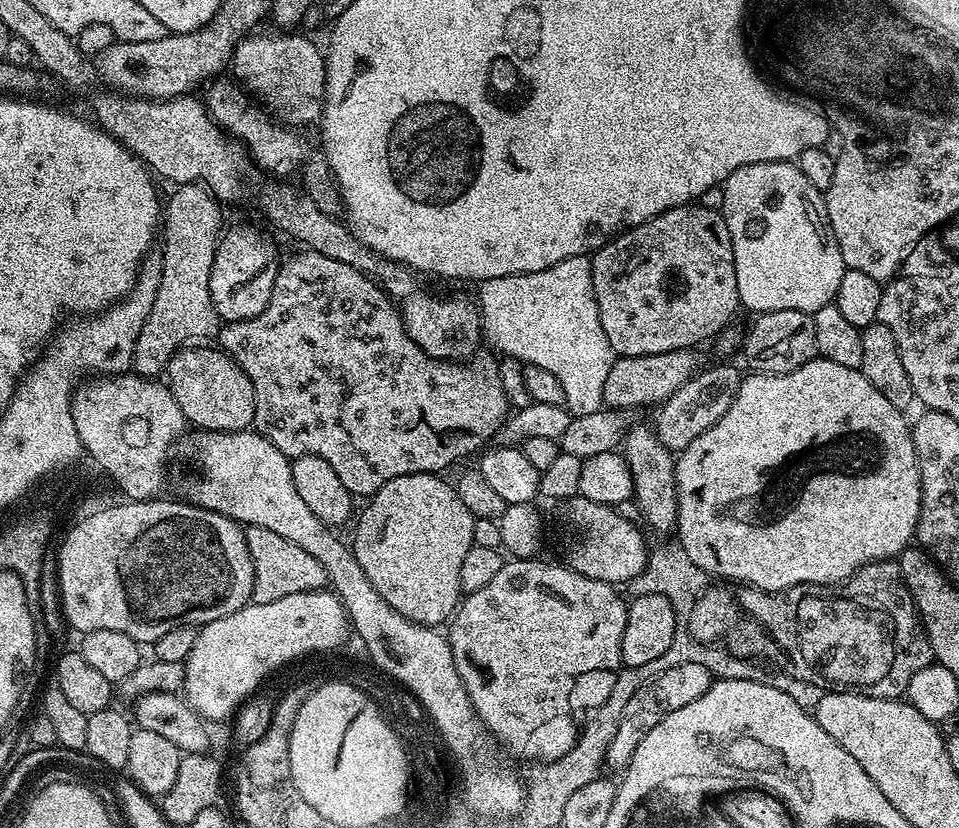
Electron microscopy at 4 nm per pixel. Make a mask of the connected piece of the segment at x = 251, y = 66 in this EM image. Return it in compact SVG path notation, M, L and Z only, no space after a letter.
M296 34L258 35L249 35L237 45L231 75L277 120L289 126L315 125L324 115L326 95L326 56L321 45L319 48L304 36L292 36Z

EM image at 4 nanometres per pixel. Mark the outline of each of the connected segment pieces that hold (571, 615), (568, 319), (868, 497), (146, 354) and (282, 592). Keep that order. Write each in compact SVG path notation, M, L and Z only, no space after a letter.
M509 559L487 586L482 586L482 590L469 592L461 599L450 620L452 629L447 629L446 632L448 644L452 647L454 654L454 666L458 668L458 678L462 678L462 686L466 688L466 694L478 718L492 733L492 739L509 757L533 762L557 760L562 754L566 754L566 750L574 746L578 735L576 708L582 707L583 704L592 704L593 709L598 709L604 705L606 698L610 698L610 690L614 690L616 674L622 667L620 647L622 646L622 630L626 630L626 614L628 613L626 600L616 593L619 591L613 585L598 582L594 578L586 578L586 574L578 574L573 568L563 563L560 563L561 565L547 564L546 561L538 559Z
M588 256L566 258L546 270L499 276L479 281L480 322L483 335L497 348L497 353L513 356L521 364L542 366L549 374L554 374L562 385L564 404L572 416L594 414L605 407L604 387L610 375L614 353L606 330L602 330L602 318L598 314L598 302L594 298L592 281L592 261Z
M819 358L806 362L802 366L798 366L798 370L790 370L790 374L762 374L754 372L745 375L740 381L740 389L734 398L734 402L730 402L730 406L726 410L726 414L722 414L722 418L718 418L718 422L714 422L714 426L710 426L710 430L706 430L706 434L698 434L698 438L694 438L694 442L690 442L690 446L686 446L675 457L676 461L676 501L678 502L678 514L676 515L675 535L680 535L678 546L686 554L686 558L690 558L690 562L694 562L694 566L698 566L712 578L723 578L728 582L739 582L744 586L760 588L763 592L781 592L787 588L793 588L799 584L826 584L835 586L849 580L865 564L873 564L879 560L892 560L899 557L905 548L913 543L916 534L916 524L920 520L920 499L922 498L922 490L920 489L920 471L918 470L918 458L914 454L914 442L912 441L912 430L910 420L907 420L905 413L901 409L890 406L887 398L882 398L882 394L878 394L878 390L874 390L874 386L870 386L868 379L860 373L858 368L850 366L838 366L838 362L830 362L829 360L821 360Z
M203 183L181 184L175 189L176 194L166 202L166 217L162 222L162 238L164 236L164 256L160 268L160 286L154 298L154 306L150 306L150 314L146 314L146 322L142 322L142 330L138 330L138 342L134 350L132 368L135 375L156 378L167 369L172 355L180 351L189 342L204 342L207 336L215 337L222 327L222 321L216 313L210 294L210 274L218 241L222 236L220 230L221 201Z
M262 526L245 527L244 537L254 566L251 603L278 602L278 598L286 598L289 594L321 591L328 584L328 575L326 570L322 570L322 562L318 562L314 554L306 554L306 550L294 546L294 542L286 542L286 538L280 538Z

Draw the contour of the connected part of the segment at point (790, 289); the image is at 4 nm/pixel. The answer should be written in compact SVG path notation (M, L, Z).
M783 160L747 164L727 176L722 187L726 194L724 221L734 246L734 270L738 274L741 305L745 309L748 307L752 314L774 310L798 310L811 314L833 303L838 294L838 282L842 282L846 270L842 250L838 250L838 238L834 238L827 217L825 193L817 190L814 182L802 174L799 163Z

